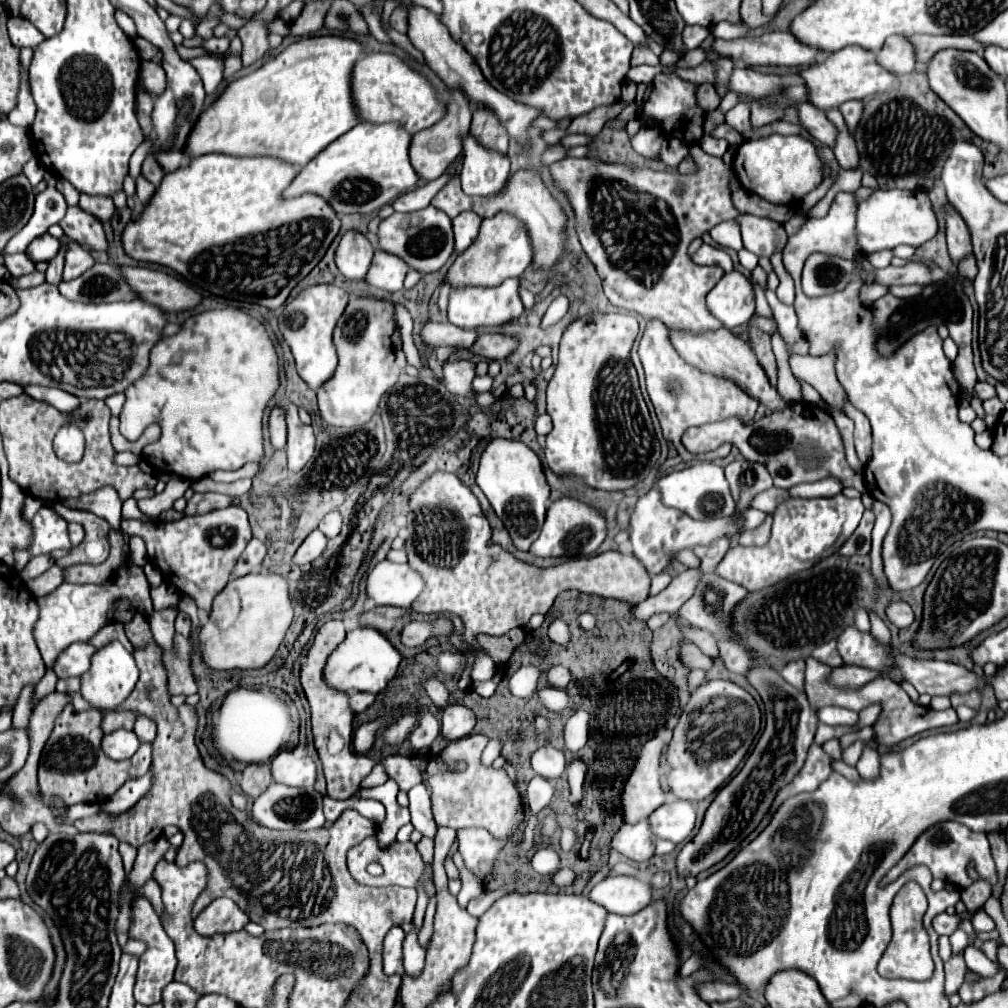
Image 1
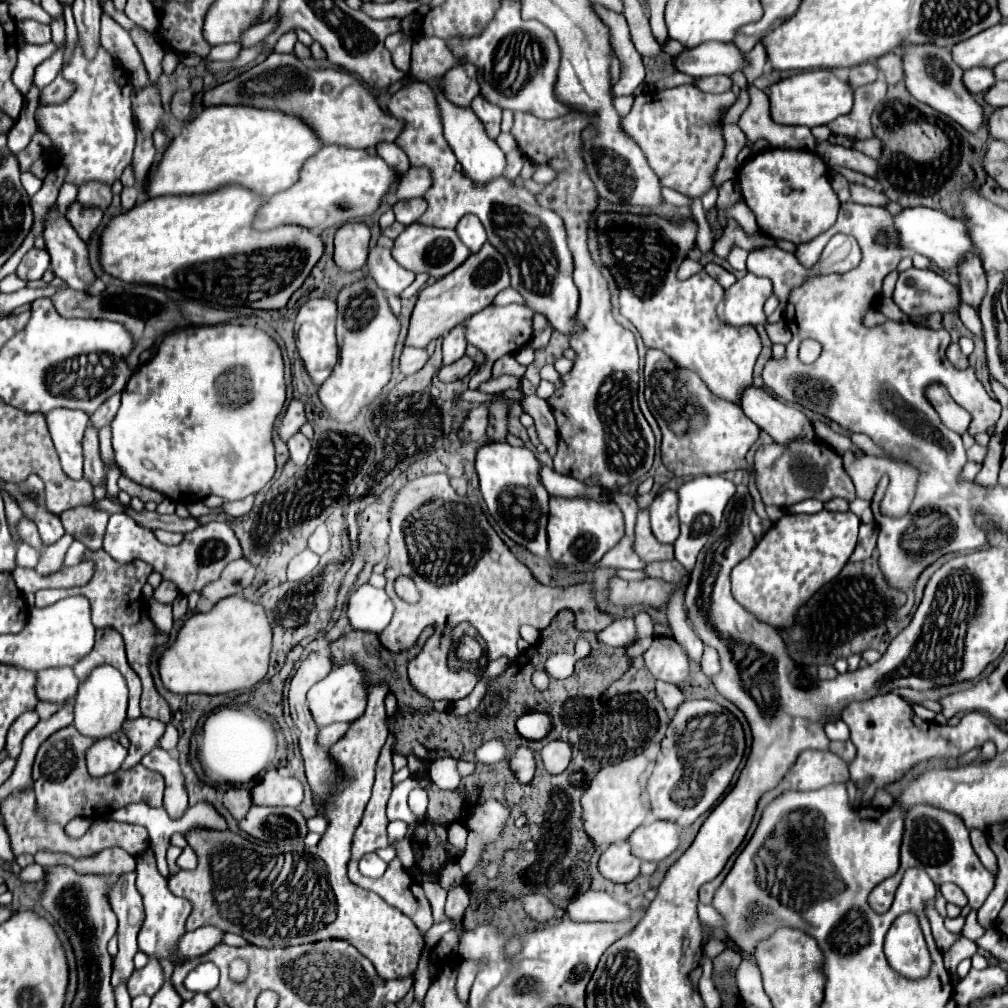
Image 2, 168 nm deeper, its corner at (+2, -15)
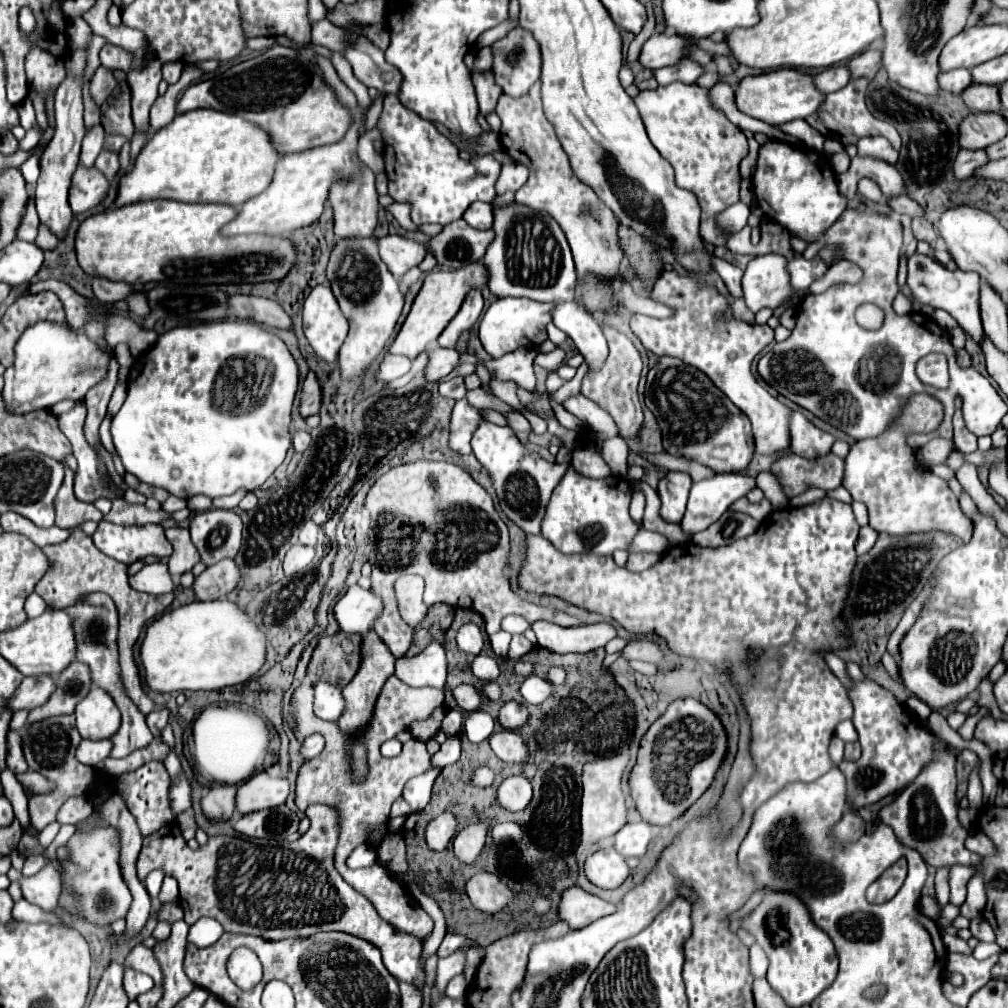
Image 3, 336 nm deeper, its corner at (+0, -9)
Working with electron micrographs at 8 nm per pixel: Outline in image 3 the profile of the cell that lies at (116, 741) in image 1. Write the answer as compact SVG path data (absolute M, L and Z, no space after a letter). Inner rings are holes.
M82 740L78 750L76 750L76 758L86 766L96 766L110 756L110 750L112 750L110 740L96 740L96 742L94 740Z

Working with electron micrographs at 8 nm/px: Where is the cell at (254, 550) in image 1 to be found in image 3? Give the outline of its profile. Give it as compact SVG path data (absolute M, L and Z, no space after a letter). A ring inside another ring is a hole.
M226 558L214 566L208 566L194 580L194 592L198 600L222 600L238 586L238 582L240 582L238 564L232 558Z

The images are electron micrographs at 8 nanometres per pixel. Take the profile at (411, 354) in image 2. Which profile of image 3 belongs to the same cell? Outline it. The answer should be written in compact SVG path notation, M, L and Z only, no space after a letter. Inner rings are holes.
M386 354L376 376L378 376L378 380L390 382L390 380L396 380L396 378L404 376L410 370L410 366L412 366L410 358L398 356L398 354Z

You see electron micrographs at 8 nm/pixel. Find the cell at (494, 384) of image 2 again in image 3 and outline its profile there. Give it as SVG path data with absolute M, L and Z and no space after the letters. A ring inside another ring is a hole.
M514 350L510 354L504 354L498 360L492 358L480 358L480 364L488 368L490 374L498 380L514 380L518 386L532 390L536 384L536 376L532 370L532 360L536 356L536 350Z

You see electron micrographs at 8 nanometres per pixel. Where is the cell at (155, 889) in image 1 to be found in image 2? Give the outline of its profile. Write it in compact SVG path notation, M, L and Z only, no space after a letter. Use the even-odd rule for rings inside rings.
M135 871L120 874L118 882L107 895L110 908L118 916L118 954L114 958L116 970L112 974L114 986L120 980L128 980L130 974L134 972L132 958L138 952L136 936L144 922L144 906L134 880L136 880Z

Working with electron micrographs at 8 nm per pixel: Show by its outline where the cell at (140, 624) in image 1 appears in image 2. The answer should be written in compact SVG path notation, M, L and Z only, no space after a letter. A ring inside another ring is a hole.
M96 550L84 552L82 560L92 560L94 562L94 576L86 586L80 588L70 588L70 590L40 590L36 592L36 608L44 608L50 606L62 598L68 596L86 596L90 602L90 610L92 610L92 620L106 620L108 626L116 628L118 632L122 632L124 642L126 642L126 656L128 656L128 664L132 666L132 670L140 676L142 680L142 698L140 698L140 710L142 716L146 718L156 718L162 722L170 722L172 712L170 706L166 704L166 700L156 692L154 682L152 682L152 674L148 670L148 658L154 646L160 646L166 642L166 634L158 632L154 622L150 620L144 600L142 600L142 586L146 584L146 578L154 572L154 568L146 562L134 560L132 564L116 564L116 560L112 560L104 550Z

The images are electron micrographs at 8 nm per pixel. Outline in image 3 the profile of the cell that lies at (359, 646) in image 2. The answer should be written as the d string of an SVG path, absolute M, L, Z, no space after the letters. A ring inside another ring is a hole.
M342 634L322 636L310 666L308 678L312 684L318 680L326 680L338 688L344 688L354 674L358 674L358 666L362 662L362 636L360 634Z

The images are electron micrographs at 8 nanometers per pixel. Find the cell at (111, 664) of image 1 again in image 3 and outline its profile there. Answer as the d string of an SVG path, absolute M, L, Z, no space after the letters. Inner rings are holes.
M92 686L90 694L76 706L76 728L82 738L112 738L120 728L120 710L106 690Z

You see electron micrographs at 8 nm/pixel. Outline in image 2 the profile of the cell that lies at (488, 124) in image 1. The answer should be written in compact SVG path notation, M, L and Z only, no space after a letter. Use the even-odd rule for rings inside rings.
M478 94L478 96L472 100L470 108L476 112L476 116L480 118L480 122L484 124L486 134L488 134L490 138L496 138L496 136L500 134L500 116L502 116L502 110L500 110L496 104L488 102L482 94Z

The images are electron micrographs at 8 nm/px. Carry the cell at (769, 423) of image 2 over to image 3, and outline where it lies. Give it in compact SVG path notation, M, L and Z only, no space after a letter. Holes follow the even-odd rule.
M792 412L790 416L790 450L804 458L818 458L830 452L834 436L816 428L804 414Z

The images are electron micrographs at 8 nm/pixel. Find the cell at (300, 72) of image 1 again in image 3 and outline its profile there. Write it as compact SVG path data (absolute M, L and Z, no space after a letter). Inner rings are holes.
M190 110L176 116L148 140L132 172L120 180L116 206L168 198L182 202L220 202L238 208L270 186L278 158L270 132L262 130L262 126L220 110Z

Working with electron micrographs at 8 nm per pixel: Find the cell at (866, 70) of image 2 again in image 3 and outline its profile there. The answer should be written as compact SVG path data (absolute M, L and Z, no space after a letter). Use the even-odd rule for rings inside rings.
M832 66L832 68L826 68L824 72L816 74L814 82L816 82L816 86L818 86L820 92L830 94L830 92L836 92L842 86L846 86L850 82L850 78L852 76L850 76L848 66Z

